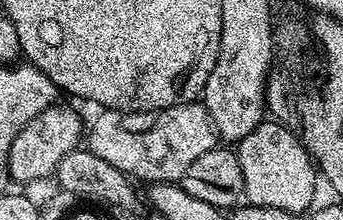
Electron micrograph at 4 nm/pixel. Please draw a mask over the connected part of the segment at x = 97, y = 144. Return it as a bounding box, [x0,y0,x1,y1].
[86,100,217,183]

